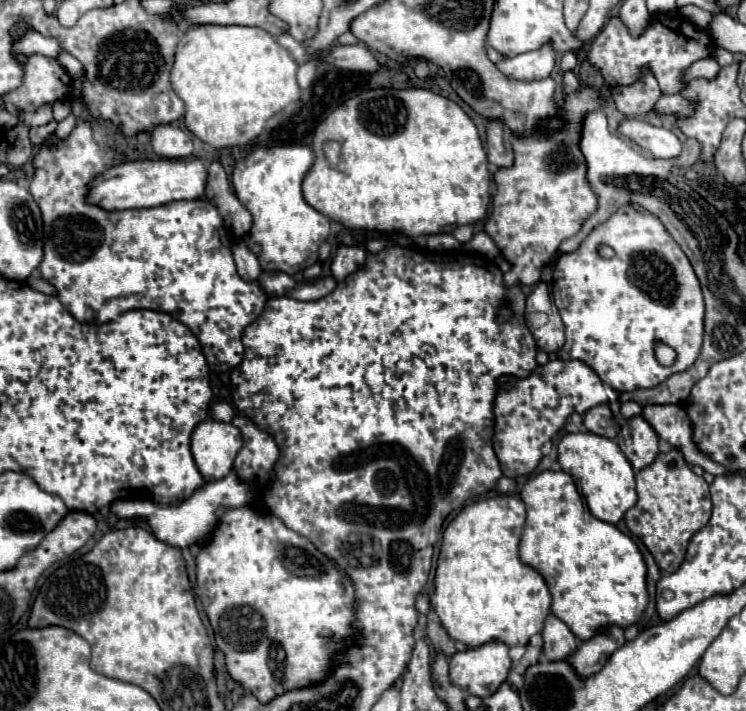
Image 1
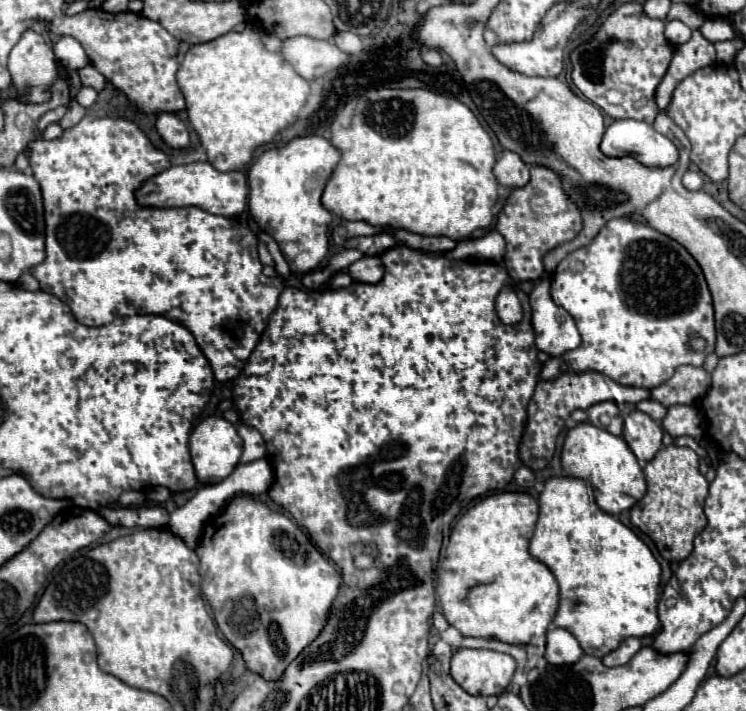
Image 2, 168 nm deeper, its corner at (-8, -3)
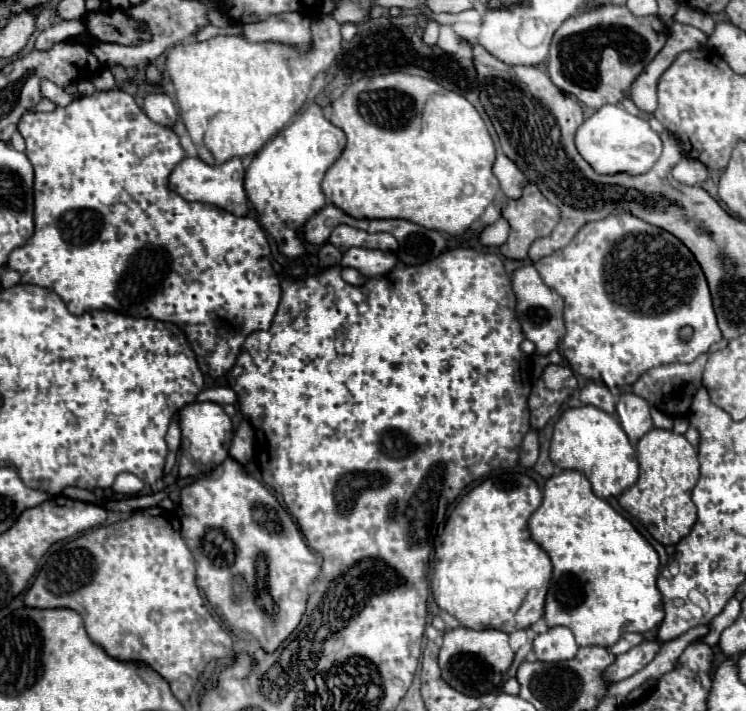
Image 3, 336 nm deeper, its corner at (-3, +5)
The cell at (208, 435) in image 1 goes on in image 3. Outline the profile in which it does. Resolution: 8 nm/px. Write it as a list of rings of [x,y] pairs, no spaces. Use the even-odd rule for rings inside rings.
[[[192,402],[178,410],[178,424],[182,432],[182,456],[180,456],[180,476],[196,478],[210,472],[228,458],[228,448],[232,440],[232,420],[226,416],[224,408],[216,402]]]

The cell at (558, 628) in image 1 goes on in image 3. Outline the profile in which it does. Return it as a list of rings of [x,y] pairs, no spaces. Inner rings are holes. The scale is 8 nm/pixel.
[[[556,626],[534,640],[534,652],[540,662],[562,662],[576,656],[578,646],[574,634],[568,628]]]

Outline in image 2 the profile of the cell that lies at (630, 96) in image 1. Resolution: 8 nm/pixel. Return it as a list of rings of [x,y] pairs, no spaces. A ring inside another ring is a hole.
[[[627,2],[603,22],[589,44],[583,44],[571,52],[571,78],[573,84],[611,118],[633,118],[653,124],[657,114],[655,90],[663,80],[671,58],[673,50],[665,40],[665,22],[649,18],[643,12],[643,4]]]

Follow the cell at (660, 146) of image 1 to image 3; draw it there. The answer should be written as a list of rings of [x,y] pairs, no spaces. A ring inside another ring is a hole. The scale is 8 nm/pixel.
[[[606,104],[586,118],[576,130],[576,148],[596,174],[638,176],[648,172],[660,158],[662,140],[646,120],[628,114],[624,108],[620,108],[620,104]]]

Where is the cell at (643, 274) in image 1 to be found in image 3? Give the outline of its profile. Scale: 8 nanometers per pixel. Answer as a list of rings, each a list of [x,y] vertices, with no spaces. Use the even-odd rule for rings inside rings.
[[[628,212],[584,224],[566,248],[540,258],[534,266],[538,274],[542,268],[544,284],[564,298],[566,336],[558,350],[566,356],[574,372],[588,380],[600,378],[608,388],[632,386],[642,372],[654,366],[672,362],[690,364],[722,338],[708,282],[692,252],[670,232]],[[684,326],[694,330],[688,340],[680,338],[680,328]]]

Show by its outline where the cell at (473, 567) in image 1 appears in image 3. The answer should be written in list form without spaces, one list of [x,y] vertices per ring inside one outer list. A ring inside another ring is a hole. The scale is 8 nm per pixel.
[[[518,472],[486,478],[462,496],[446,520],[442,544],[434,554],[432,594],[440,610],[456,616],[466,628],[496,628],[508,634],[542,618],[552,562],[528,532],[528,518],[540,502],[538,484]]]

